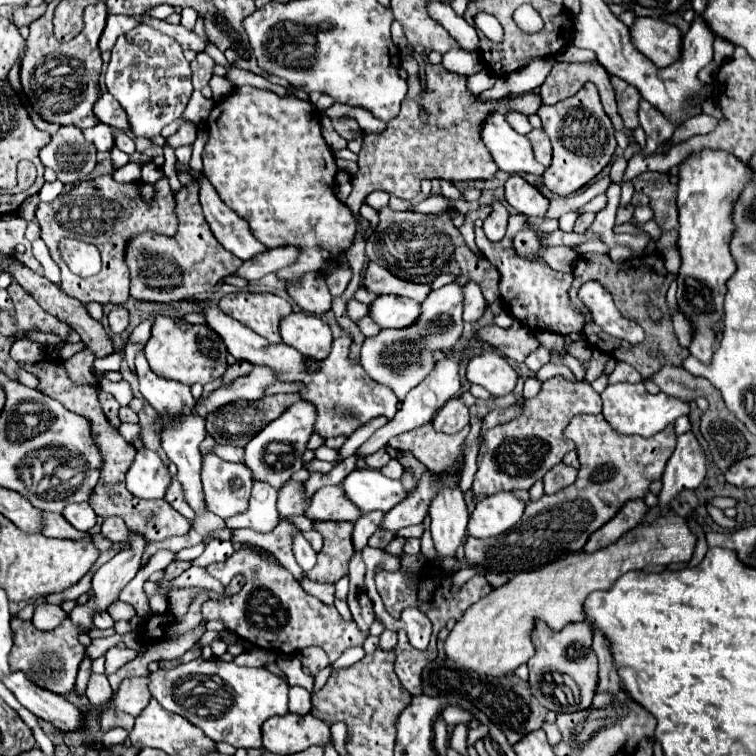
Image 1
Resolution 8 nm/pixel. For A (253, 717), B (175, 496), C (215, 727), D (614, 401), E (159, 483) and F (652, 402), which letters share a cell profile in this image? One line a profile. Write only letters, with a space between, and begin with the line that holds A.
A C
B
D F
E

